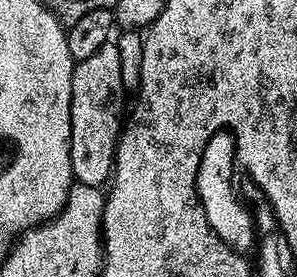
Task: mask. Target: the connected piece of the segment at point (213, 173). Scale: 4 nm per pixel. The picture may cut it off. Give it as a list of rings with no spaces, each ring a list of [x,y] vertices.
[[[228,130],[215,132],[207,141],[199,159],[196,190],[200,202],[203,203],[207,221],[216,231],[216,235],[222,239],[225,246],[233,248],[235,252],[246,253],[254,241],[254,225],[249,213],[241,209],[234,195],[232,177],[234,171],[236,172],[236,162],[236,138]]]

